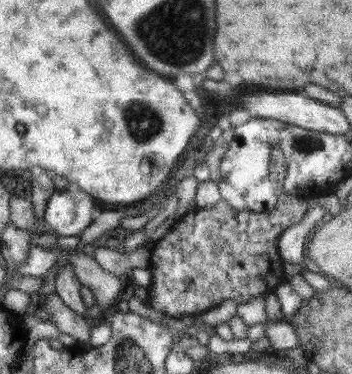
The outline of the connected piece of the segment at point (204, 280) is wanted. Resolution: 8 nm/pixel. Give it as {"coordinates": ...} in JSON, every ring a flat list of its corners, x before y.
{"coordinates":[[282,193,271,212,238,212,229,207,227,201,222,198,210,209,188,210,182,219,174,223,168,233,152,244,148,263,152,274,152,286,144,305,166,317,180,319,182,316,194,316,211,311,226,299,235,301,238,305,258,295,266,296,272,293,279,284,287,282,282,269,283,261,276,247,277,239,284,229,302,221,309,209,308,204,302,196]]}

